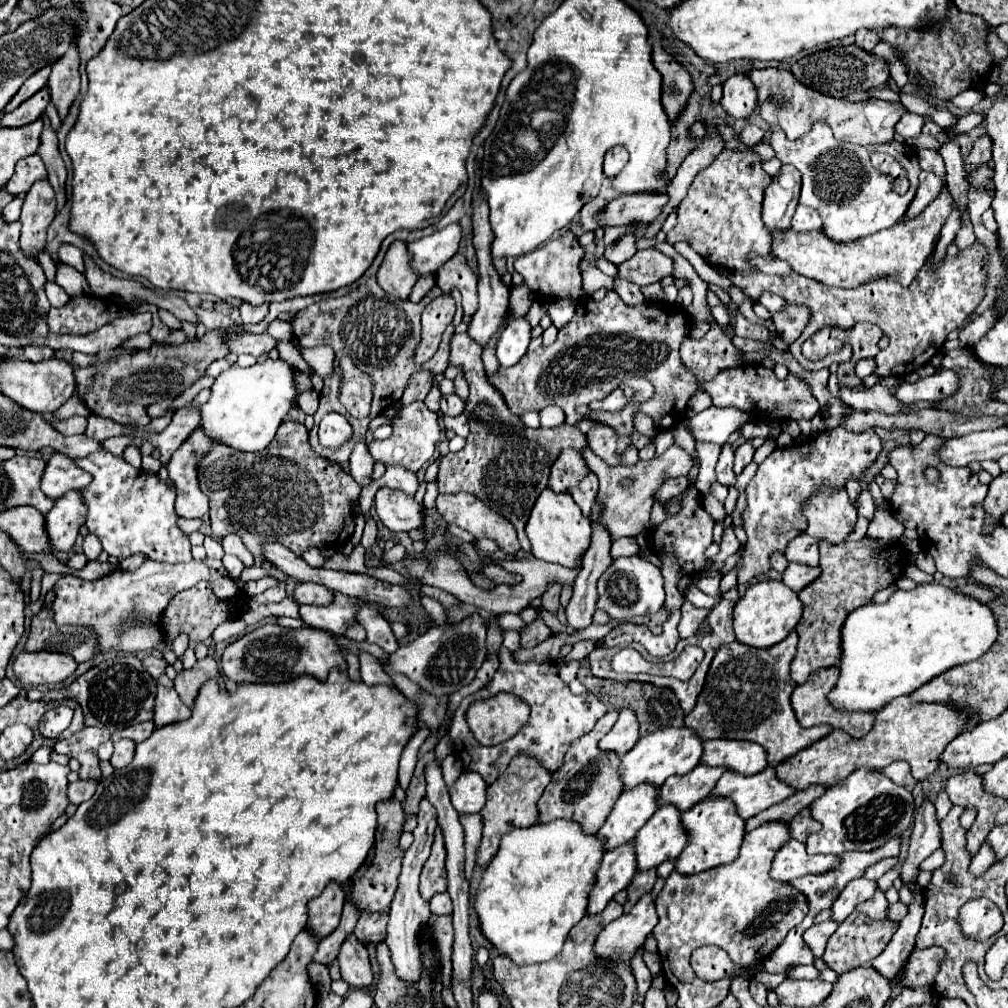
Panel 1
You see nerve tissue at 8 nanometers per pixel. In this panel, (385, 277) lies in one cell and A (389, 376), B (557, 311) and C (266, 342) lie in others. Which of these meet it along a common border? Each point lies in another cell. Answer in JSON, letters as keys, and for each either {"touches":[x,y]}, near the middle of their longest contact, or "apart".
{"A":{"touches":[389,293]},"B":"apart","C":"apart"}

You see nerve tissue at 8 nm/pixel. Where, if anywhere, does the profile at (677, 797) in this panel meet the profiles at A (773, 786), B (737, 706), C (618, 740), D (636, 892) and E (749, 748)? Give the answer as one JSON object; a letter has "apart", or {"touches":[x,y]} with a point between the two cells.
{"A":{"touches":[716,783]},"B":"apart","C":"apart","D":"apart","E":{"touches":[714,766]}}

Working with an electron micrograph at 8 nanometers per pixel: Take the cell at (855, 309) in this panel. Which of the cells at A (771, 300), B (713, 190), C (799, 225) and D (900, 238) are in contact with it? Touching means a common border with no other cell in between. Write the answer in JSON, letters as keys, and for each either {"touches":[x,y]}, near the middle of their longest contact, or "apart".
{"A":{"touches":[772,293]},"B":{"touches":[732,269]},"C":"apart","D":{"touches":[866,282]}}

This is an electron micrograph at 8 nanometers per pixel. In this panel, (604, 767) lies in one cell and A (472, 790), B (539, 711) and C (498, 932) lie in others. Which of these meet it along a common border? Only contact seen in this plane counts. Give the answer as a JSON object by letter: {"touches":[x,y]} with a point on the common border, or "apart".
{"A":"apart","B":{"touches":[577,739]},"C":{"touches":[568,819]}}

